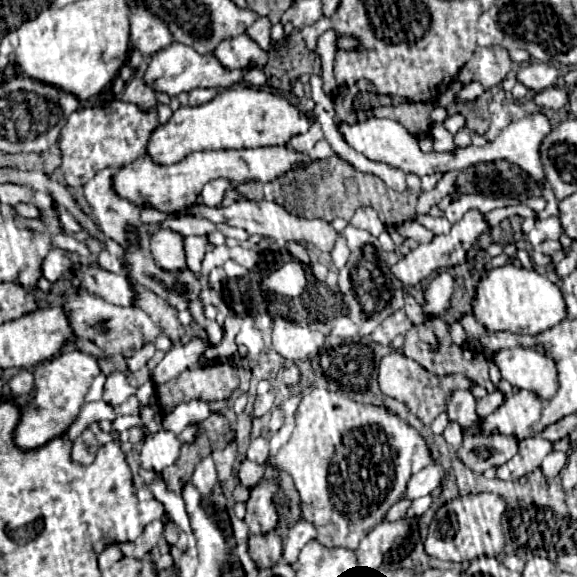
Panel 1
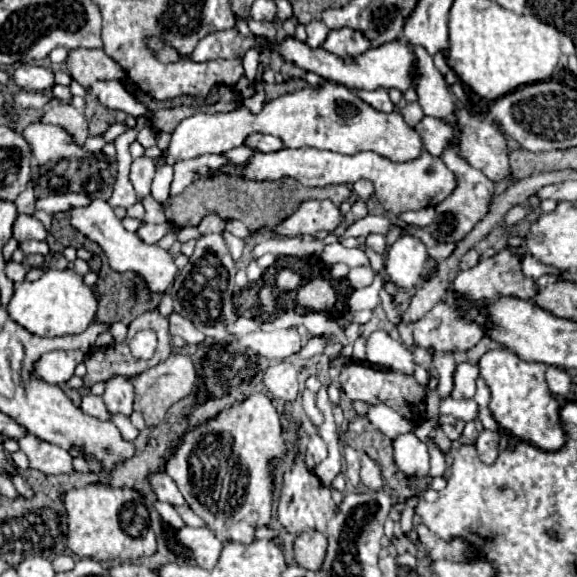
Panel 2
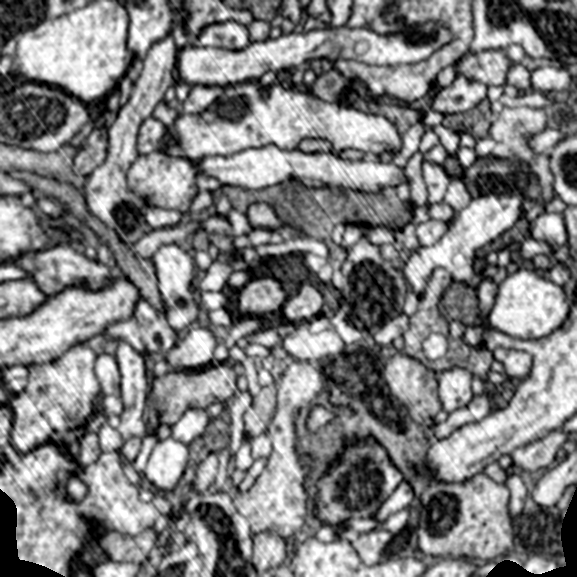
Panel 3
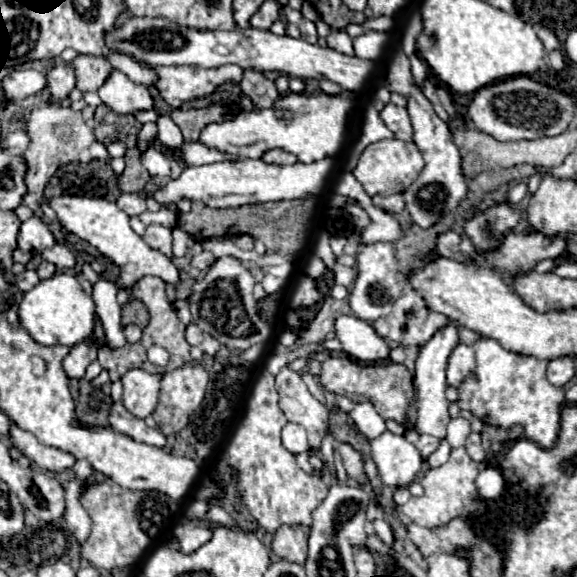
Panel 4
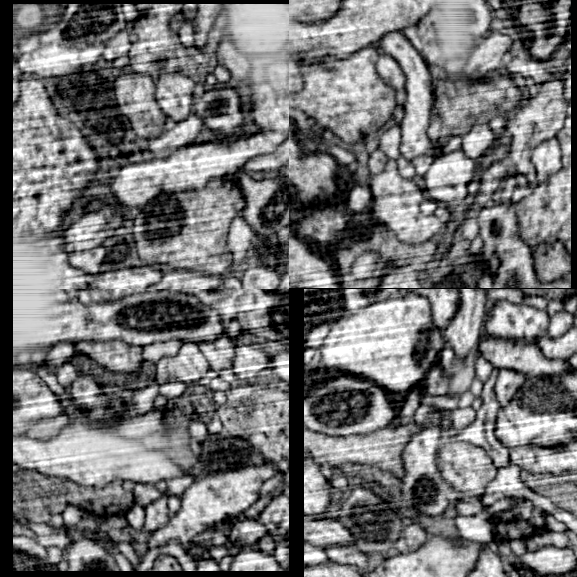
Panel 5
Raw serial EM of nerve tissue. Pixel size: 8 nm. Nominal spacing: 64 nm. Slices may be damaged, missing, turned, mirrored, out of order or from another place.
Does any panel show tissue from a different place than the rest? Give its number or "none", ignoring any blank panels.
none

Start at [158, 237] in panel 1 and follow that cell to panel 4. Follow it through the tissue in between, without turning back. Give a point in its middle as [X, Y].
[378, 283]

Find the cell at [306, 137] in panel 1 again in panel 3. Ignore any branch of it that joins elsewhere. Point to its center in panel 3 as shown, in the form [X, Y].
[310, 146]

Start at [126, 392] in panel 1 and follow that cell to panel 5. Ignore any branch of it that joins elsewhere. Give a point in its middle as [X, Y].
[387, 66]

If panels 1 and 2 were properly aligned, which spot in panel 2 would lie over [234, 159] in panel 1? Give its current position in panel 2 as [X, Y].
[342, 159]

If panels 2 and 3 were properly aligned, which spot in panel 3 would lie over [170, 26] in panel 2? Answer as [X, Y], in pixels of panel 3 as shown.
[406, 26]

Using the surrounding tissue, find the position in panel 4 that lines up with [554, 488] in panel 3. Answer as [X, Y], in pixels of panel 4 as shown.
[37, 495]

